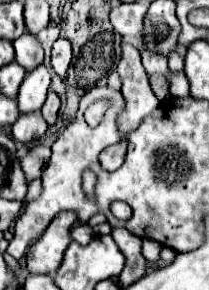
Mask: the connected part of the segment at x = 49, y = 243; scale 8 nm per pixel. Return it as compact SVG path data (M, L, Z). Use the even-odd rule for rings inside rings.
M61 212L53 218L49 228L27 252L27 270L31 274L55 274L63 252L71 242L71 228L77 224L75 212Z

